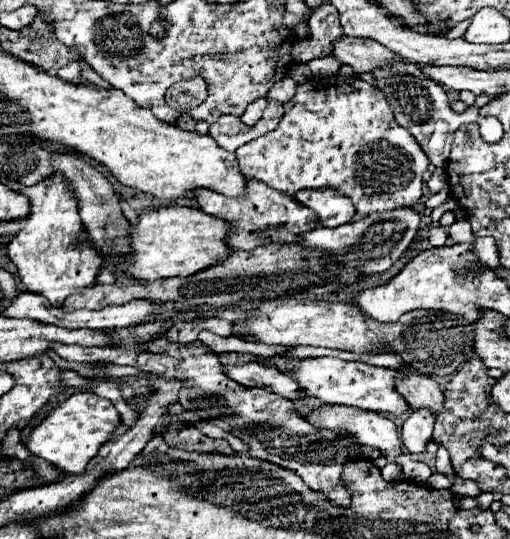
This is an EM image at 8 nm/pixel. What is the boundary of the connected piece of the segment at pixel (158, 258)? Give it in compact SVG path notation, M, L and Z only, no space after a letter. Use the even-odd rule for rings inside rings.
M160 207L142 215L138 225L132 227L132 257L134 263L128 267L134 279L156 281L168 277L188 277L212 263L220 263L230 253L226 245L226 235L230 233L230 223L212 217L200 209L190 207Z

